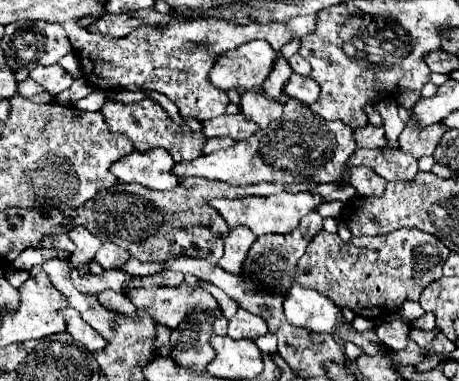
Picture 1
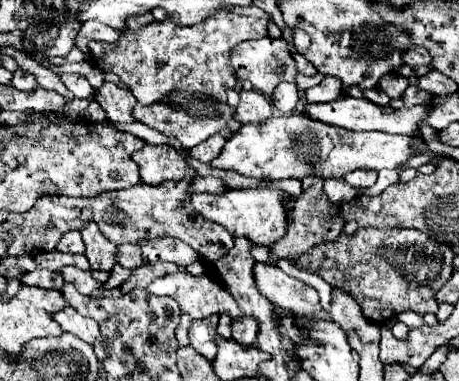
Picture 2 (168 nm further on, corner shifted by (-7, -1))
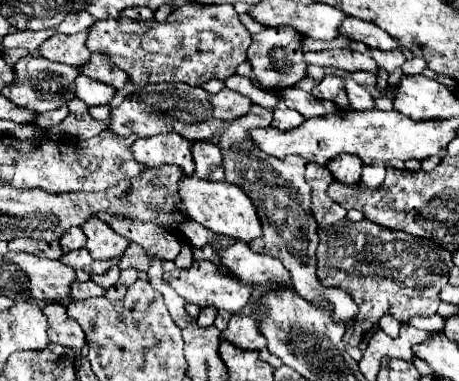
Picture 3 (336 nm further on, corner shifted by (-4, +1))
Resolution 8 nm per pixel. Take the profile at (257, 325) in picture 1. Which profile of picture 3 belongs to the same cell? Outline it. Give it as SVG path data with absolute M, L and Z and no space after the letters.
M234 313L230 323L228 323L228 329L222 331L222 337L240 347L240 349L250 349L250 351L260 351L266 347L264 343L264 337L260 335L258 327L256 327L256 321L250 317L250 315L244 315L244 313Z

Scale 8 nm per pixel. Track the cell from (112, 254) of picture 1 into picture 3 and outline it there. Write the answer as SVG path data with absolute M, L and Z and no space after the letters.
M130 243L130 247L124 251L122 261L120 261L120 269L136 269L136 271L148 271L148 263L150 257L148 253L138 245L138 243Z

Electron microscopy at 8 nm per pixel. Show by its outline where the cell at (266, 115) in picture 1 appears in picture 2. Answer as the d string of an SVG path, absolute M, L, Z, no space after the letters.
M241 91L241 103L235 109L235 119L239 123L253 123L261 125L271 119L273 105L271 99L259 91Z

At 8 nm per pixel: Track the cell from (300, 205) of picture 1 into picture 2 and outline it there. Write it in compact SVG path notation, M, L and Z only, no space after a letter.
M229 189L221 195L209 195L209 193L195 193L191 197L191 203L207 221L215 221L223 225L233 237L247 237L257 245L269 247L271 241L277 241L279 237L287 235L287 201L293 197L279 189Z

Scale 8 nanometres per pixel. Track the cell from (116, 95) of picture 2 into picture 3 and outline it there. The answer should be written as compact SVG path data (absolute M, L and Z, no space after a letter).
M92 53L90 59L82 65L82 73L96 79L96 81L102 81L102 83L108 83L108 85L114 85L118 91L124 87L128 75L116 67L108 55L102 55L102 53Z

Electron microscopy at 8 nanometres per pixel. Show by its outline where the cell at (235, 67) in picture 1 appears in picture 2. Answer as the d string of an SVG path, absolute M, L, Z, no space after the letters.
M263 37L263 39L255 39L255 41L243 41L243 43L233 47L229 63L235 69L237 81L251 81L253 87L267 97L273 93L273 89L279 85L279 81L291 81L293 83L295 75L297 75L297 65L295 65L289 49L287 49L285 39Z

